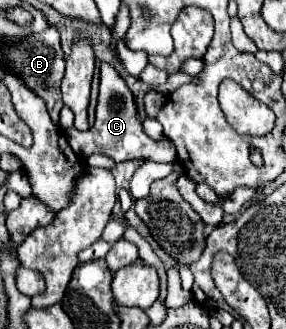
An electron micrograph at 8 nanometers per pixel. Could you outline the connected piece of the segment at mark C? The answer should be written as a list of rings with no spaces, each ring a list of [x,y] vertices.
[[[108,63],[100,67],[100,89],[98,89],[94,125],[84,133],[80,133],[76,129],[68,129],[66,139],[72,145],[72,149],[84,157],[92,155],[92,153],[102,153],[102,155],[112,157],[114,161],[128,161],[128,159],[144,157],[144,159],[152,159],[156,163],[170,163],[176,159],[176,149],[170,139],[164,137],[162,143],[156,143],[144,133],[132,91],[128,89],[126,81],[118,75],[118,71],[114,67],[110,67]]]

